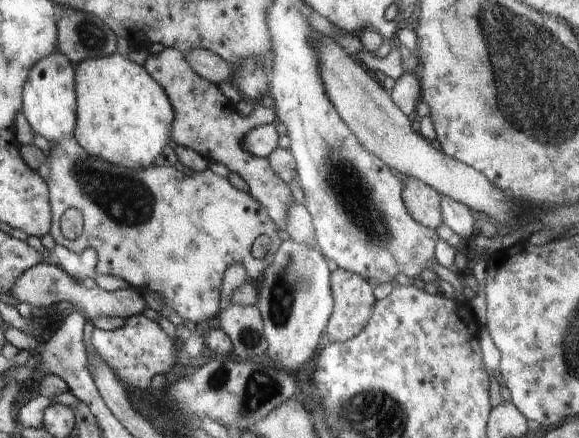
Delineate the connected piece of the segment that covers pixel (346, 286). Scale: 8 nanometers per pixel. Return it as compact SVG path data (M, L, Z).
M339 267L331 274L331 287L335 308L328 320L327 342L342 343L371 322L375 296L365 278Z

